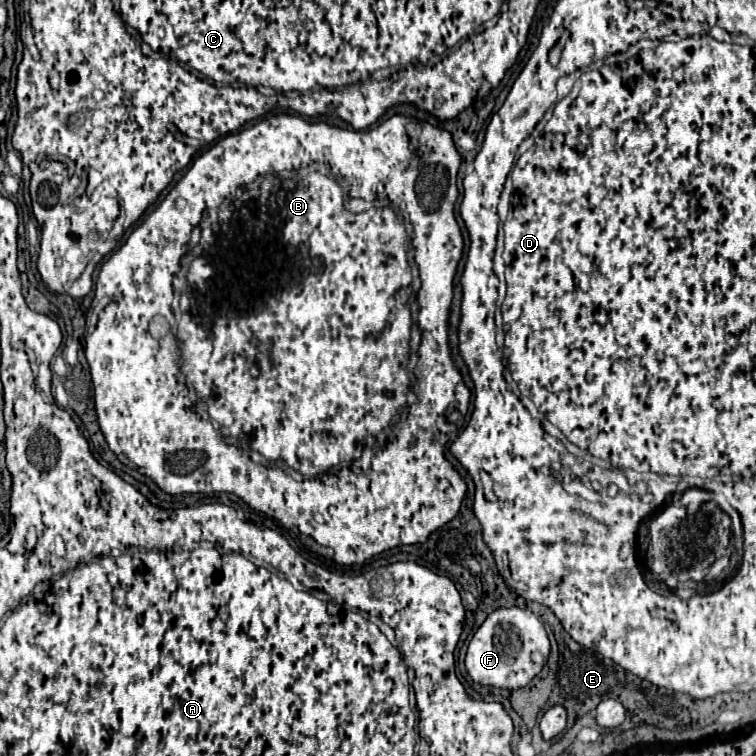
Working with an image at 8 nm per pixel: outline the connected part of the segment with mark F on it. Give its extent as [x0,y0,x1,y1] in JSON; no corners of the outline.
[466,606,550,690]

